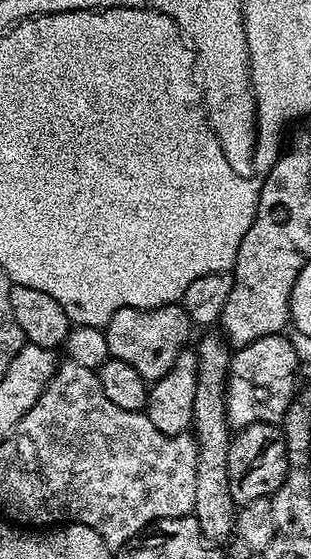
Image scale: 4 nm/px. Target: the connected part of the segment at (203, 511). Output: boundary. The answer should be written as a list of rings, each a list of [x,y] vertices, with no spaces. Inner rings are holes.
[[[222,335],[207,336],[200,342],[199,348],[194,349],[196,358],[199,359],[197,366],[197,398],[193,398],[193,435],[195,443],[199,445],[197,454],[197,494],[193,498],[197,518],[197,526],[201,526],[201,534],[205,538],[216,542],[226,542],[231,539],[235,531],[235,514],[237,506],[233,502],[233,494],[229,494],[229,470],[227,459],[229,458],[229,446],[231,445],[232,429],[227,422],[227,371],[231,365],[233,355],[226,339]]]

